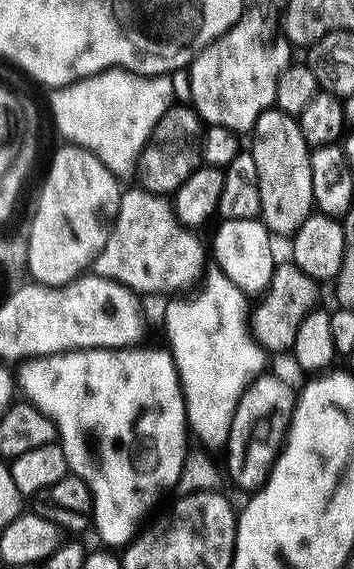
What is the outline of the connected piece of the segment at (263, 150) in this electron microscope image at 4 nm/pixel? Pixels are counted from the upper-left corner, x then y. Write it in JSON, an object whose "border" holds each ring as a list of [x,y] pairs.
{"border":[[[277,108],[268,109],[259,116],[249,138],[248,152],[252,160],[256,160],[256,176],[260,184],[260,218],[271,235],[292,236],[315,209],[310,163],[312,147],[300,132],[297,117]]]}

